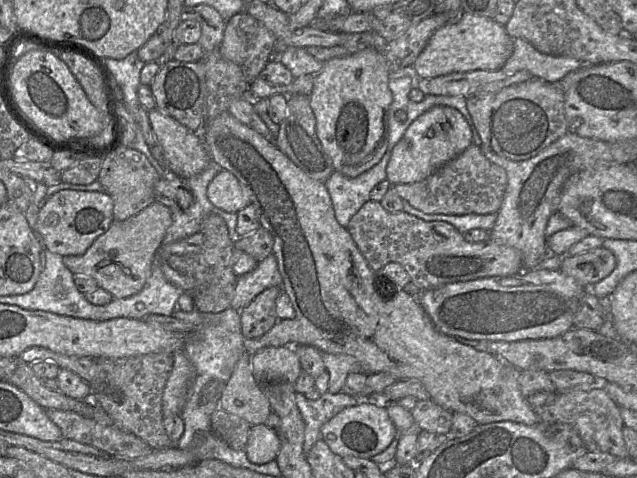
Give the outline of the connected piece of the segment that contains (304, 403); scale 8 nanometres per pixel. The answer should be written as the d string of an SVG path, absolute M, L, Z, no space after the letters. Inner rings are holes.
M327 391L316 400L309 400L304 394L297 393L295 401L305 423L303 450L307 457L313 445L322 439L321 427L343 409L358 404L360 399L344 391L335 394Z

